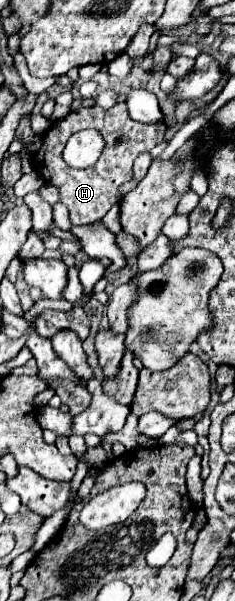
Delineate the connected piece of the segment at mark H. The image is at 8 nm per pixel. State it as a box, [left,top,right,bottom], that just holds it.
[32,104,166,226]

